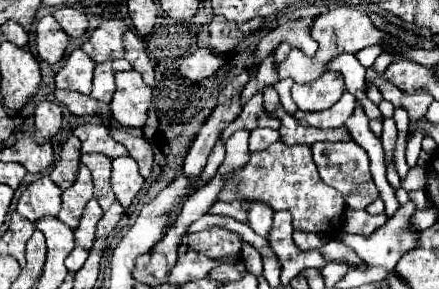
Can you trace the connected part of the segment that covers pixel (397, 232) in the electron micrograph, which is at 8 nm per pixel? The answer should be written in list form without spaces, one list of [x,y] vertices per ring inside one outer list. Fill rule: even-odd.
[[[408,202],[406,206],[400,206],[398,212],[382,228],[374,230],[370,236],[358,236],[358,234],[344,232],[342,242],[354,248],[354,252],[368,266],[382,266],[382,268],[394,270],[400,256],[404,256],[406,250],[414,248],[416,230],[408,224],[414,210],[416,206]]]

